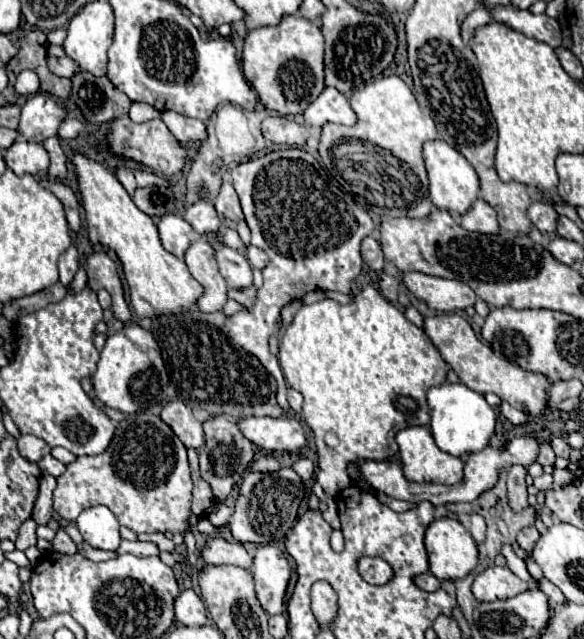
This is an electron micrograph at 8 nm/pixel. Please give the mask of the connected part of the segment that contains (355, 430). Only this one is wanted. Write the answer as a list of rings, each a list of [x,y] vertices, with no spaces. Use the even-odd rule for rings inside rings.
[[[365,286],[351,304],[343,306],[337,304],[335,300],[323,300],[317,304],[305,304],[293,318],[293,324],[283,332],[279,343],[279,362],[285,374],[285,380],[291,388],[295,388],[297,392],[303,394],[303,420],[305,424],[313,430],[315,434],[315,444],[317,444],[317,474],[315,480],[321,484],[321,488],[329,494],[329,496],[336,497],[343,488],[348,487],[351,482],[347,474],[347,466],[351,462],[359,462],[359,460],[387,460],[391,456],[395,456],[399,452],[397,442],[395,442],[395,434],[403,428],[409,426],[429,426],[429,410],[427,410],[427,390],[433,386],[441,386],[447,380],[447,372],[449,366],[443,360],[441,352],[433,346],[433,342],[425,336],[425,332],[421,328],[417,328],[413,322],[409,322],[405,318],[405,314],[401,310],[397,310],[389,300],[385,300],[373,286]]]

